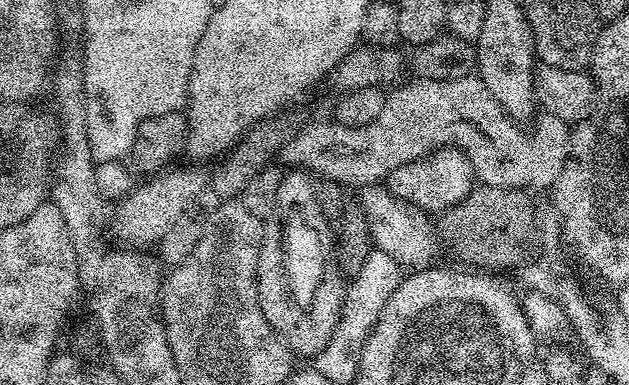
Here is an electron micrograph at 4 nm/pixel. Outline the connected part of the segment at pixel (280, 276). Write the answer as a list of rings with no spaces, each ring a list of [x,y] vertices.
[[[302,169],[284,173],[283,183],[277,192],[275,209],[263,231],[263,246],[259,249],[259,299],[265,318],[279,337],[296,355],[304,354],[307,360],[322,352],[337,328],[343,307],[345,275],[337,257],[337,238],[331,235],[331,226],[323,215],[323,206],[315,195],[315,186]]]

